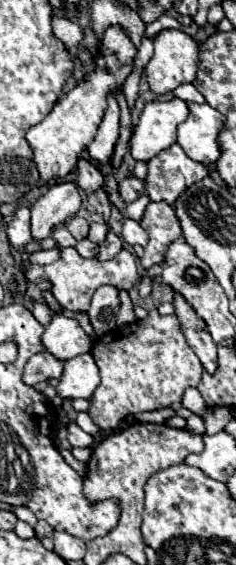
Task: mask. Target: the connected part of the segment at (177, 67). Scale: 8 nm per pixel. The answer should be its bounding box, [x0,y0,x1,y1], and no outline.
[144,28,200,95]

